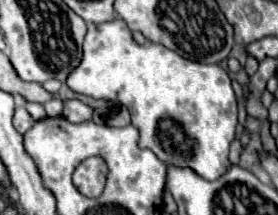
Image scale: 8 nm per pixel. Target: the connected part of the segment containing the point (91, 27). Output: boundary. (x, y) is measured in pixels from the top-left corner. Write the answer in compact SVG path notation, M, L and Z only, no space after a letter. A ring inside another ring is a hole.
M116 18L104 24L88 24L82 62L66 82L74 92L124 104L132 114L132 124L140 130L138 146L152 150L162 162L190 166L206 180L216 180L228 170L228 148L236 132L238 102L228 72L218 64L186 60L154 42L140 46L132 40L126 22ZM164 120L180 126L190 140L188 152L180 144L176 148L162 144L160 126Z

